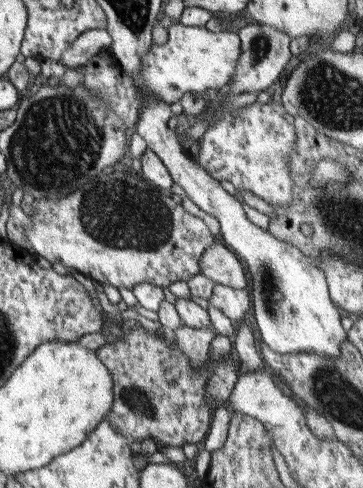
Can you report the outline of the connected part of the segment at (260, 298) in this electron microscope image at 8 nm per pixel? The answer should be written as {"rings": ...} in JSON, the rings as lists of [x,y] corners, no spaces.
{"rings":[[[144,96],[141,112],[134,130],[146,140],[147,149],[160,157],[173,183],[180,185],[202,211],[216,217],[220,223],[220,241],[246,263],[250,275],[250,294],[260,337],[270,349],[280,355],[298,355],[302,352],[319,353],[322,356],[338,357],[340,344],[347,339],[342,328],[340,313],[331,300],[325,273],[316,261],[302,253],[301,249],[286,241],[280,241],[246,216],[242,204],[226,192],[220,182],[208,175],[184,152],[176,132],[168,128],[172,115],[170,104],[158,96]]]}

